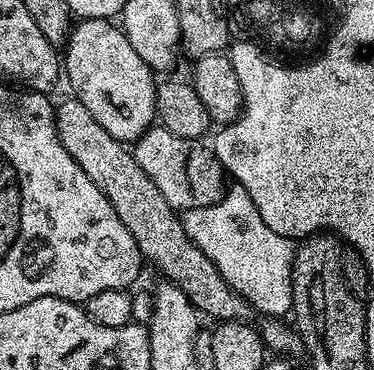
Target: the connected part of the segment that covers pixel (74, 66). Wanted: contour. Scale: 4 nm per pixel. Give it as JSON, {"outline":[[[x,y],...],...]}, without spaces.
{"outline":[[[84,18],[71,31],[65,43],[65,74],[71,77],[74,97],[89,108],[93,120],[119,142],[134,144],[156,121],[156,75],[151,67],[133,52],[122,29],[105,18]]]}

